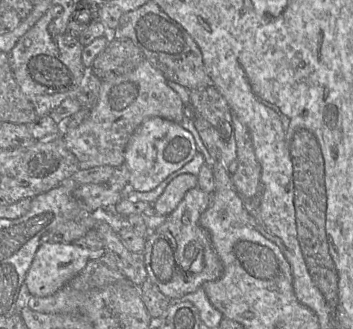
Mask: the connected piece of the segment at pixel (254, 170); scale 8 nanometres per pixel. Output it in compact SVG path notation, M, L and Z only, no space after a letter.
M232 113L237 146L237 169L231 175L232 183L244 200L251 200L259 188L261 166L256 159L248 128Z

